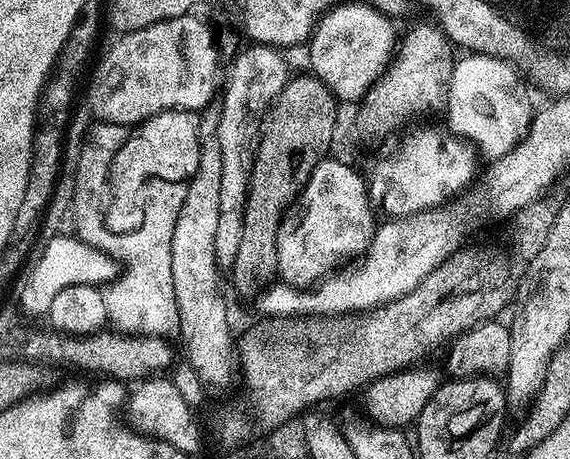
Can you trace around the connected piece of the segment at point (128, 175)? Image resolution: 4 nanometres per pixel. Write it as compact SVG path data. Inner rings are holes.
M164 109L158 114L150 116L147 120L141 124L136 125L130 132L130 135L126 135L124 139L127 143L127 154L117 154L116 161L113 162L112 169L116 170L116 186L119 190L135 190L137 184L141 182L143 178L143 172L149 172L149 174L161 174L165 178L175 178L180 176L181 178L188 178L195 172L197 166L200 164L200 148L199 148L199 122L201 116L198 111L194 109Z

